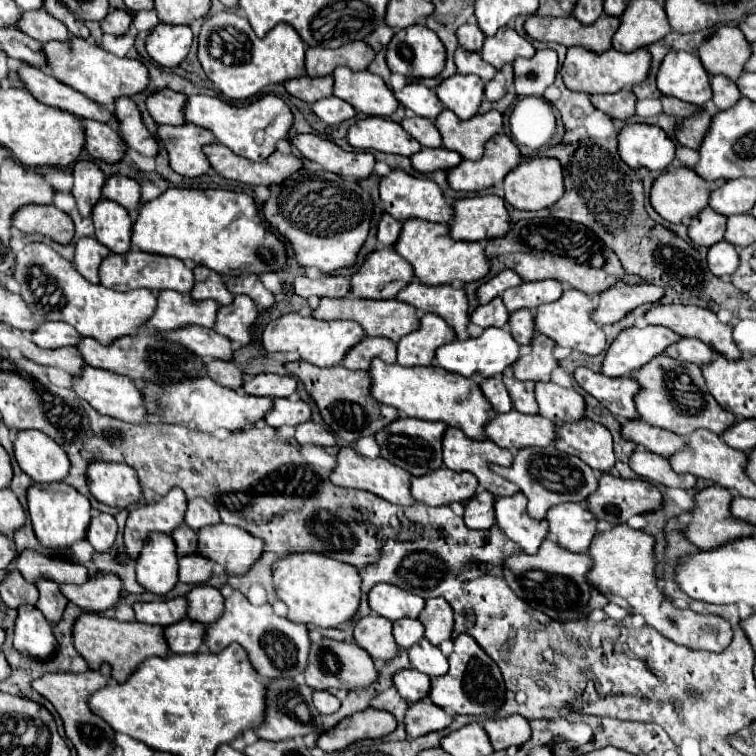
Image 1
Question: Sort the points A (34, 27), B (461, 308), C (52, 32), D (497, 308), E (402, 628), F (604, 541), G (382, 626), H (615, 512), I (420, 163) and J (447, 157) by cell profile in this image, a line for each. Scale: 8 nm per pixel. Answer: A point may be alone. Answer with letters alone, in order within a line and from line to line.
A C
B
D
E
F
G
H
I J

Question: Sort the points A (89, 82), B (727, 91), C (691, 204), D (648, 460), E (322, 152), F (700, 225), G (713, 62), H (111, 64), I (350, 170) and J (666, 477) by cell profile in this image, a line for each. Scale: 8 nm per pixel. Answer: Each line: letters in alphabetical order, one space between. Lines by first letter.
A H
B
C
D J
E I
F
G

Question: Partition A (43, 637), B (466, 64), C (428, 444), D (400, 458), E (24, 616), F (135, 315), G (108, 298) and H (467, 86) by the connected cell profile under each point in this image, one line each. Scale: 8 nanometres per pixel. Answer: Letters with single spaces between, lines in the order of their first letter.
A E
B
C D
F G
H

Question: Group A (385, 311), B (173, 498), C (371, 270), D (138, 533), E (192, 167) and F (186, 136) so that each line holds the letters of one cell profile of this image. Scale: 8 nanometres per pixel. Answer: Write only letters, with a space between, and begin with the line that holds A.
A
B D
C
E F

